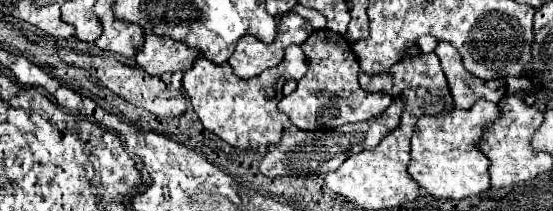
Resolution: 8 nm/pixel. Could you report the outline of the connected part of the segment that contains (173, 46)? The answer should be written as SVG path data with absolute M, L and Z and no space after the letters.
M147 35L143 51L137 53L135 61L149 75L163 75L175 71L187 71L195 63L199 51L185 47L179 41L163 39L159 35Z

